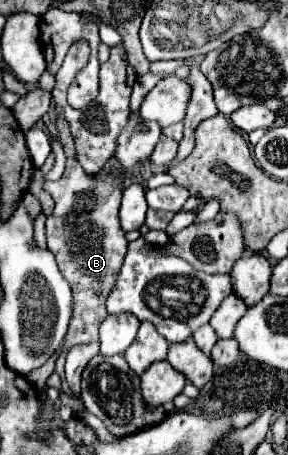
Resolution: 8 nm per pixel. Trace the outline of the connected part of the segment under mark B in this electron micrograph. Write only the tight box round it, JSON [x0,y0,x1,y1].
[45,120,127,374]

